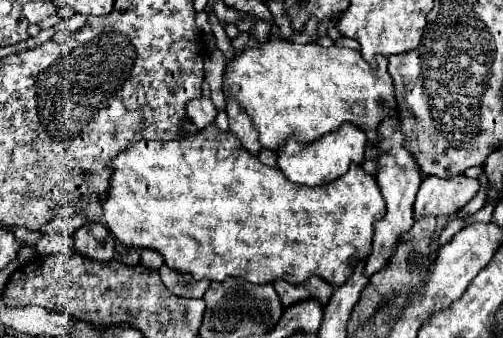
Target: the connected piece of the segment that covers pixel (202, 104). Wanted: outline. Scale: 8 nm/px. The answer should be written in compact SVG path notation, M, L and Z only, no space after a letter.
M208 97L192 99L192 101L186 103L186 115L188 115L188 119L190 119L194 125L198 125L200 129L206 127L206 125L210 125L210 123L214 121L216 113L218 113L218 111L216 111L214 103L212 103Z

